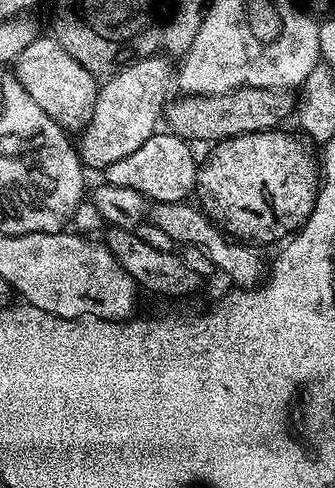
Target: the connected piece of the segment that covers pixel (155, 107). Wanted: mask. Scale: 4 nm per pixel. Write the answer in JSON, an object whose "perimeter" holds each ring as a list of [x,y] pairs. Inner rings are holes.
{"perimeter":[[[156,54],[149,55],[146,59],[134,59],[112,72],[100,84],[91,121],[79,135],[79,154],[86,168],[110,167],[115,161],[127,157],[127,153],[139,149],[143,141],[158,134],[157,122],[162,122],[163,112],[170,98],[169,86],[172,88],[175,83],[174,64],[161,58],[160,54]]]}

